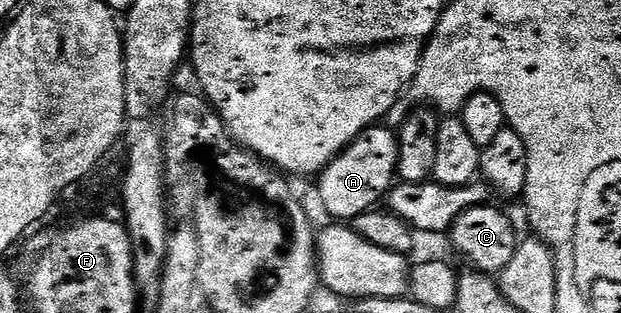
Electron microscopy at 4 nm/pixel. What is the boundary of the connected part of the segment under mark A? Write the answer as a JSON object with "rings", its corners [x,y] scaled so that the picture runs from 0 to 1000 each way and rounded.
{"rings":[[[618,403],[594,406],[552,479],[543,502],[536,505],[525,530],[515,562],[514,578],[514,633],[525,677],[539,693],[546,709],[565,709],[573,693],[602,668],[612,636],[614,642],[625,623],[631,604],[639,562],[641,498],[644,492],[644,450],[641,431],[633,425]]]}

